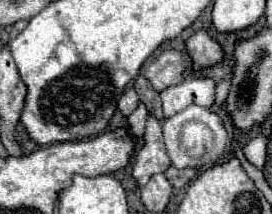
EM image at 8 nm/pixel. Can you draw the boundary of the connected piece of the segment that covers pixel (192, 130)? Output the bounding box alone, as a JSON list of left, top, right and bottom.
[163,106,227,168]

